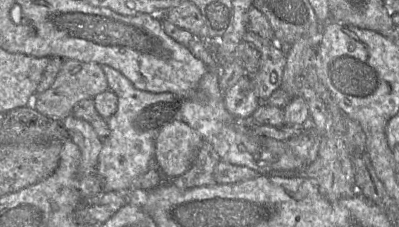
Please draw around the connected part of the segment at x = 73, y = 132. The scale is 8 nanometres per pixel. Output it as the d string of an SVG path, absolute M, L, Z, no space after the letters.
M73 115L67 116L61 121L70 139L78 146L81 153L79 173L89 175L96 172L98 158L102 149L102 139L100 139L92 126Z

